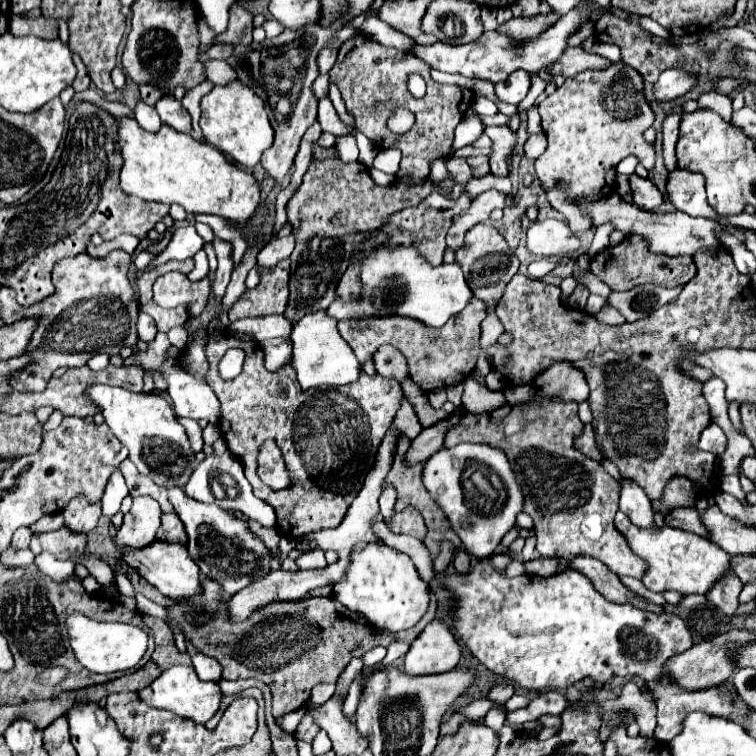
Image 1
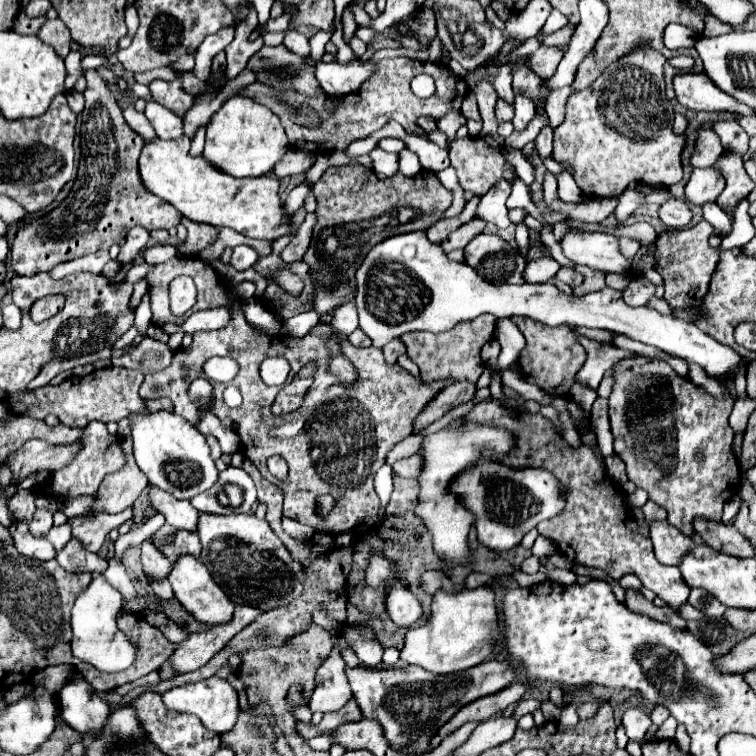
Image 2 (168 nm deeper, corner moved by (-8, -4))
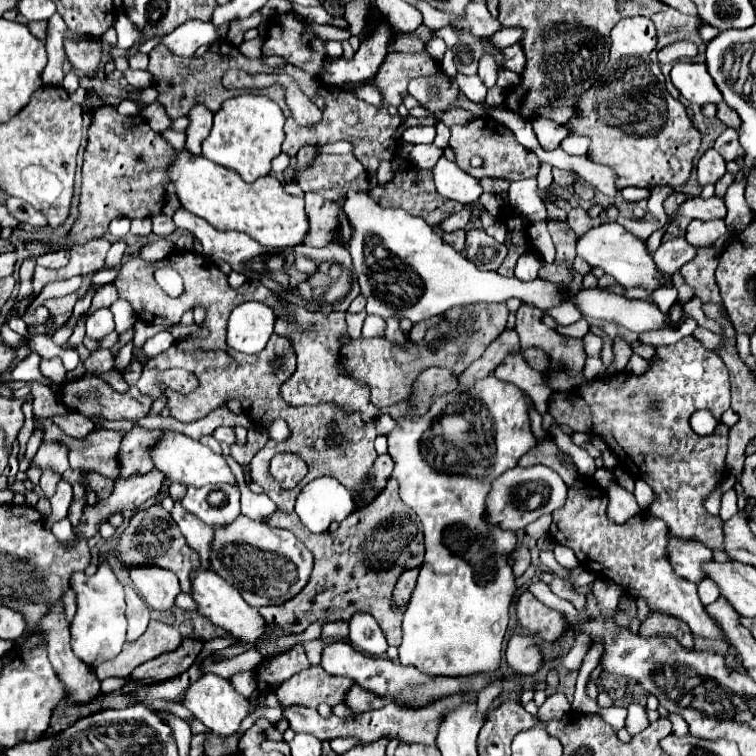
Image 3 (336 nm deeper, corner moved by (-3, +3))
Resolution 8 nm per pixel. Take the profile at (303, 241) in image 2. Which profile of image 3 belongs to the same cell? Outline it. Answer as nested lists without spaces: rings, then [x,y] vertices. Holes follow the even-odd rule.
[[[305,193],[305,209],[309,217],[309,235],[305,245],[323,247],[335,241],[339,231],[339,213],[341,205],[331,199],[323,199],[317,193]]]

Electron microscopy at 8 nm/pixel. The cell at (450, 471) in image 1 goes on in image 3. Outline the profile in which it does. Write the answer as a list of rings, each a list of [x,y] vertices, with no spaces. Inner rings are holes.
[[[535,465],[535,467],[515,467],[505,471],[495,483],[487,497],[489,511],[497,513],[499,527],[519,531],[525,529],[529,523],[539,519],[545,513],[553,513],[563,505],[567,499],[567,485],[561,481],[559,473],[551,471],[549,467]]]

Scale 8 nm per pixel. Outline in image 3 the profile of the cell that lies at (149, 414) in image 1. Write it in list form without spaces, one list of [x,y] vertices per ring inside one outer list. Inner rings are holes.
[[[167,431],[161,441],[151,449],[151,457],[155,467],[165,473],[169,481],[181,481],[191,487],[203,487],[203,485],[219,485],[219,483],[231,483],[237,485],[237,477],[233,475],[231,467],[227,465],[223,455],[213,453],[209,447],[201,445],[199,441],[177,433],[177,431]]]

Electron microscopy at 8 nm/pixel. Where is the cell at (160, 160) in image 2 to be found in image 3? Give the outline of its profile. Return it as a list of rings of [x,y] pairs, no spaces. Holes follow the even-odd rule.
[[[177,151],[167,173],[171,181],[175,181],[175,193],[181,205],[197,217],[207,219],[215,229],[247,233],[263,247],[295,247],[303,243],[303,237],[307,237],[303,197],[285,193],[283,185],[273,175],[259,177],[255,183],[245,183],[239,173],[187,151]]]

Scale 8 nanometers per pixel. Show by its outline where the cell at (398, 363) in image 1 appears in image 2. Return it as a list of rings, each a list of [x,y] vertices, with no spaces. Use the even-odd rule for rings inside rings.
[[[392,340],[392,342],[388,342],[388,344],[382,348],[382,352],[384,352],[384,360],[386,360],[386,364],[394,366],[394,364],[398,362],[398,356],[404,354],[406,348],[404,348],[404,344],[402,344],[400,340]]]

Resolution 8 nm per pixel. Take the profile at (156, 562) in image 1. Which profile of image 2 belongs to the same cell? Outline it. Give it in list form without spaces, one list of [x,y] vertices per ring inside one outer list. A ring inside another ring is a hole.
[[[180,556],[180,560],[174,562],[172,574],[168,574],[168,582],[172,584],[174,598],[200,622],[204,624],[222,624],[232,618],[234,604],[228,600],[224,590],[212,580],[208,568],[194,556]]]

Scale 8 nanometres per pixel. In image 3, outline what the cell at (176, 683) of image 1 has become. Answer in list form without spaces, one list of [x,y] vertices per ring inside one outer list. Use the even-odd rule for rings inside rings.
[[[205,673],[201,679],[193,681],[185,693],[185,707],[205,725],[209,727],[215,735],[221,737],[229,737],[233,733],[239,731],[241,721],[249,715],[251,711],[251,703],[249,699],[245,699],[243,695],[235,693],[233,687],[229,685],[227,679],[213,675],[213,673]]]

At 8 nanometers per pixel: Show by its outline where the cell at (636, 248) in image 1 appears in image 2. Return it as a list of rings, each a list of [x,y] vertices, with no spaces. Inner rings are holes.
[[[700,222],[694,228],[682,228],[682,230],[666,230],[658,234],[656,240],[656,272],[664,280],[664,298],[674,310],[686,310],[694,308],[698,300],[706,294],[710,276],[716,270],[718,262],[718,248],[712,248],[708,244],[708,238],[712,234],[712,226],[708,222]],[[668,260],[668,262],[662,262]]]

